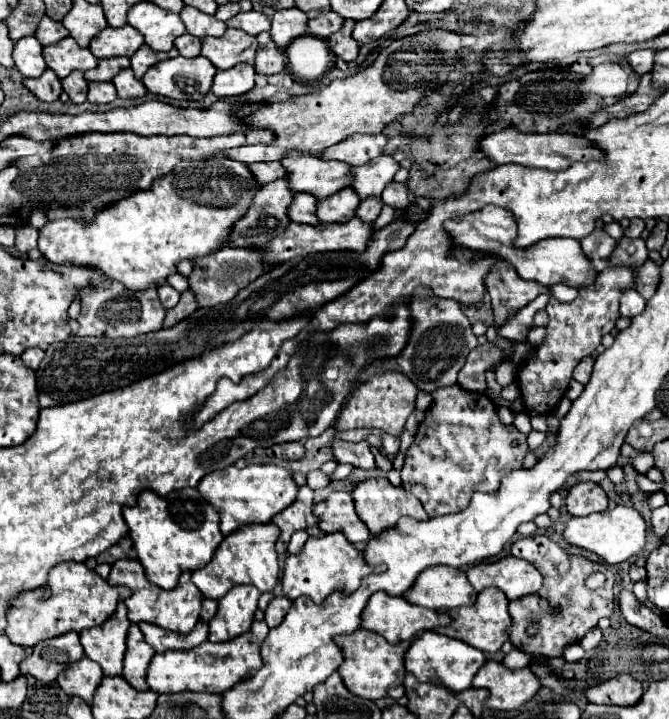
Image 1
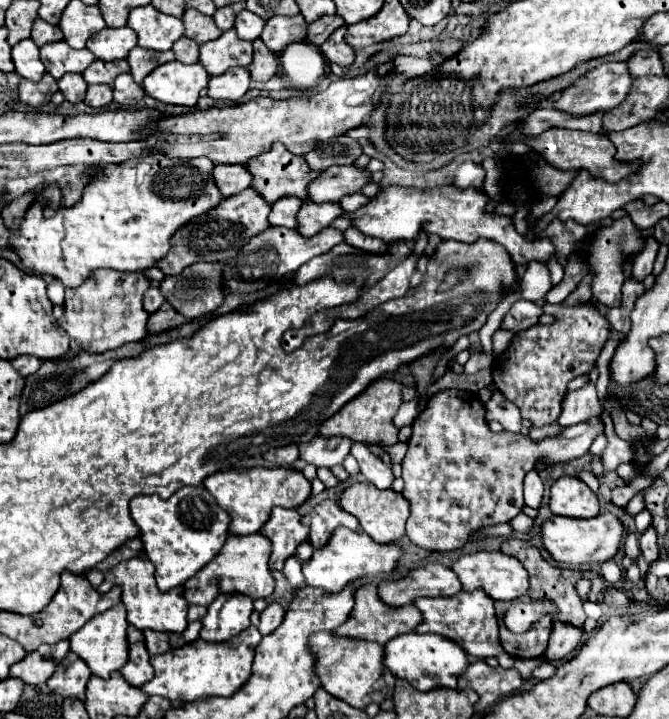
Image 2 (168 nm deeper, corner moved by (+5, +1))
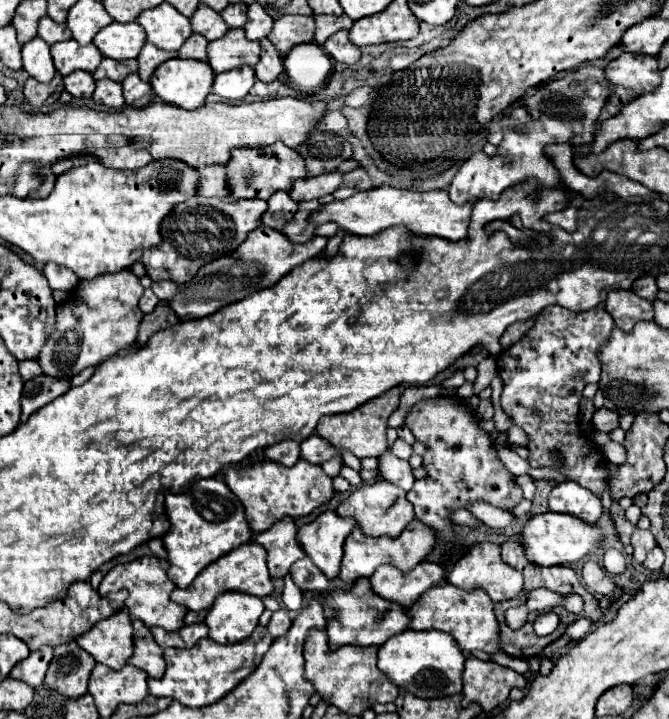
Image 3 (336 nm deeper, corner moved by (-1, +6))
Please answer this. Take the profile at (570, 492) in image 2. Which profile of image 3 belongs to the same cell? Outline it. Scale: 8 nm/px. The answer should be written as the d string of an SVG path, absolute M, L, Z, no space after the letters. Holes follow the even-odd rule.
M562 482L554 486L548 498L548 506L552 512L572 514L590 524L596 524L602 514L600 498L576 482Z

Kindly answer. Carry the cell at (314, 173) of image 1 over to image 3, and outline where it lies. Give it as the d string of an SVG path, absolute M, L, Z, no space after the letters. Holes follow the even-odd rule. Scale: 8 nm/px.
M274 142L266 148L240 148L232 152L228 168L228 184L232 184L234 198L262 198L268 200L274 192L284 190L290 192L292 182L298 178L306 178L306 160L284 142Z

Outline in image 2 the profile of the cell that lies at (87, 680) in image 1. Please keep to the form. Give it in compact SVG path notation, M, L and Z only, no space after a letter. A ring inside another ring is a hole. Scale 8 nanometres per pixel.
M68 651L68 655L62 659L62 663L56 665L56 671L46 681L46 685L62 697L76 697L76 699L84 701L84 691L86 691L88 679L90 679L88 665L76 653Z

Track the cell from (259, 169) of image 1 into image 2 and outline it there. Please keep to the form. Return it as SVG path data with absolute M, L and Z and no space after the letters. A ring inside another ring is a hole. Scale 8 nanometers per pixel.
M216 165L214 183L218 185L218 189L222 189L222 197L230 197L250 187L252 175L246 171L244 165Z

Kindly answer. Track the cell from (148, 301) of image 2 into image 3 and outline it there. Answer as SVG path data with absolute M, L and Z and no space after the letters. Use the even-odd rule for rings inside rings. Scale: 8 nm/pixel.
M148 288L148 290L144 290L144 294L142 294L142 298L140 298L140 310L142 310L144 314L148 314L148 312L152 312L152 310L156 308L158 302L160 302L160 300L156 298L156 294Z

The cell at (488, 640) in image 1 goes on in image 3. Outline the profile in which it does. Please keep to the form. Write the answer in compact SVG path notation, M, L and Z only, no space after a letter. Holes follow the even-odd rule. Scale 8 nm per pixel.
M442 584L440 588L430 588L424 592L410 608L412 612L412 630L442 630L454 636L454 640L460 644L464 652L472 650L484 650L488 654L500 650L500 632L498 632L498 620L494 616L494 602L486 592L464 592L452 584Z

